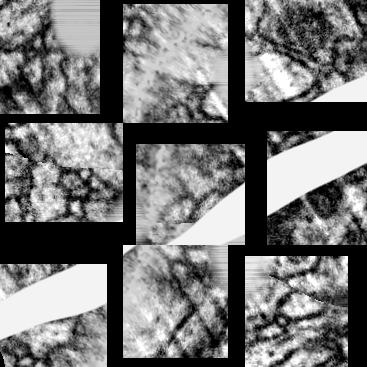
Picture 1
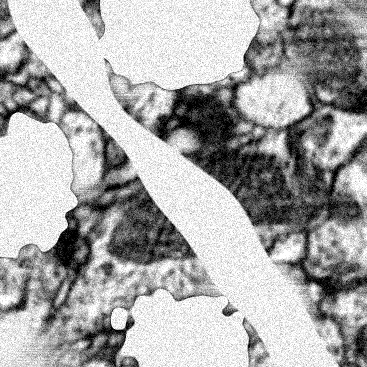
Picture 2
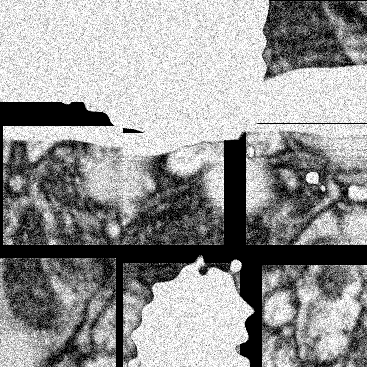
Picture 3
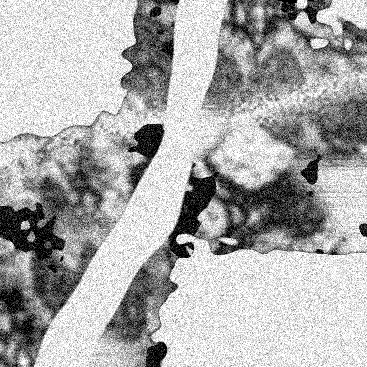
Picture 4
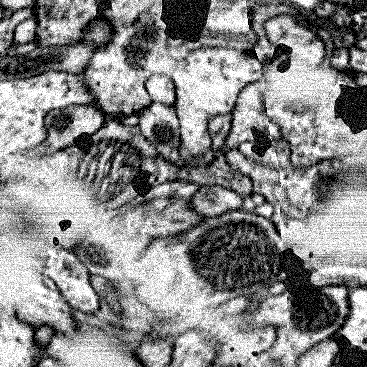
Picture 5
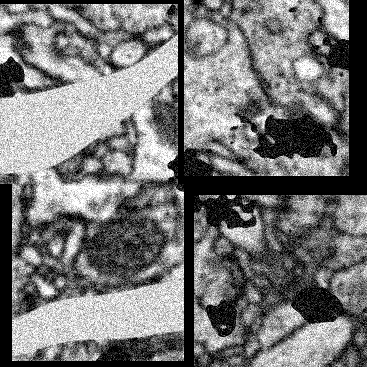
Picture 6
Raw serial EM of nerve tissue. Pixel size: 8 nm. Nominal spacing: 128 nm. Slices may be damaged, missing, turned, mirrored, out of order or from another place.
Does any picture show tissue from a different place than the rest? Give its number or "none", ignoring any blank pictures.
5

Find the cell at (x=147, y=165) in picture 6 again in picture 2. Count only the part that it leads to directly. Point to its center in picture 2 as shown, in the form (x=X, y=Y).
(x=346, y=251)

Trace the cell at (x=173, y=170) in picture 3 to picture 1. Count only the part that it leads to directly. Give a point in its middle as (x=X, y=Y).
(x=266, y=80)

